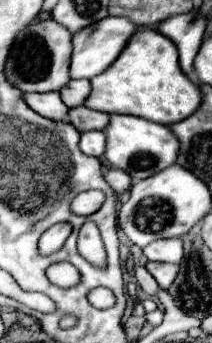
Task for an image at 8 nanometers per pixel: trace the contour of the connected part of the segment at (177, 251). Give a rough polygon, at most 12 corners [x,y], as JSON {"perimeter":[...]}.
{"perimeter":[[182,239],[152,241],[148,261],[180,263]]}

